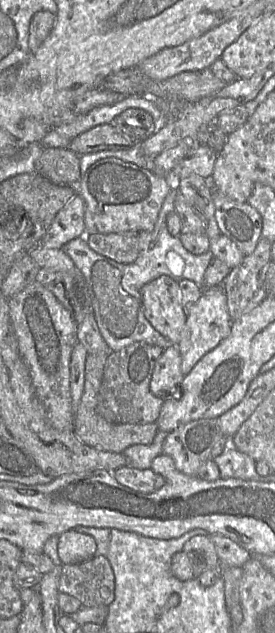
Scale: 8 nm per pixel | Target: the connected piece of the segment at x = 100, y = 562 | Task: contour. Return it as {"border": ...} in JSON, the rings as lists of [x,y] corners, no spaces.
{"border":[[[105,556],[63,565],[58,583],[60,593],[80,600],[82,606],[109,606],[114,600],[114,573]]]}

